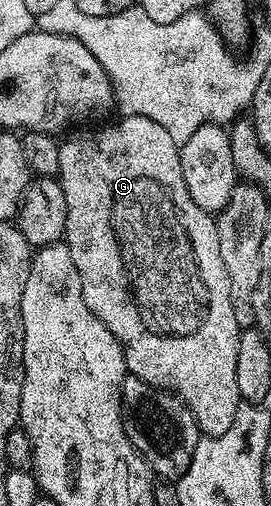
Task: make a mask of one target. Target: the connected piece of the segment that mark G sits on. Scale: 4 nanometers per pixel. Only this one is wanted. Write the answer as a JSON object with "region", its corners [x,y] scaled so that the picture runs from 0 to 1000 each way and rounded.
{"region":[[[458,227],[432,243],[410,243],[369,247],[358,259],[295,255],[266,263],[284,267],[255,265],[255,275],[221,283],[214,302],[214,352],[229,381],[244,389],[244,453],[232,478],[247,480],[258,492],[258,508],[273,508],[273,524],[288,524],[288,547],[303,547],[303,587],[317,603],[332,603],[332,619],[347,619],[347,626],[362,626],[376,642],[391,642],[391,650],[406,650],[406,658],[421,658],[443,678],[443,688],[458,694],[458,723],[476,743],[631,773],[694,802],[701,816],[716,816],[723,836],[756,862],[815,860],[834,856],[834,848],[849,848],[849,840],[863,840],[863,824],[893,792],[878,777],[875,743],[878,674],[893,648],[863,626],[863,603],[849,595],[849,555],[834,524],[819,524],[819,500],[804,500],[797,435],[771,419],[716,405],[716,389],[701,389],[701,374],[686,374],[686,358],[672,350],[664,291],[642,271],[627,271],[627,263],[613,263],[613,255],[583,247],[583,239],[554,239],[506,227]]]}

